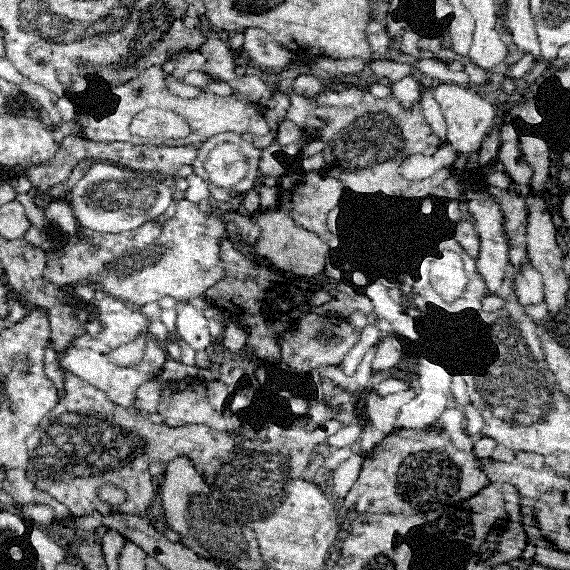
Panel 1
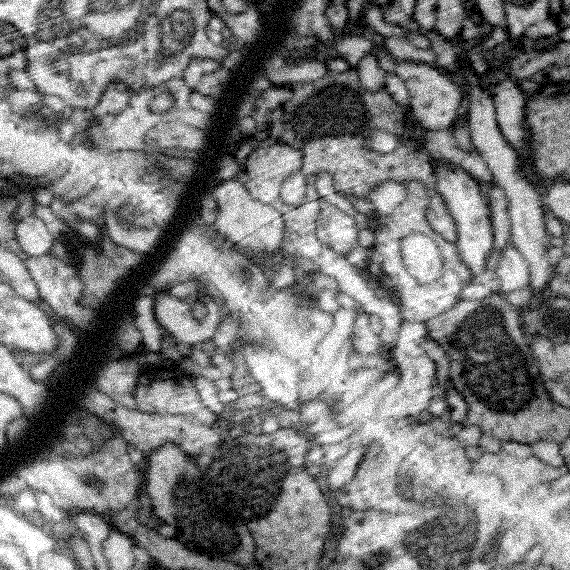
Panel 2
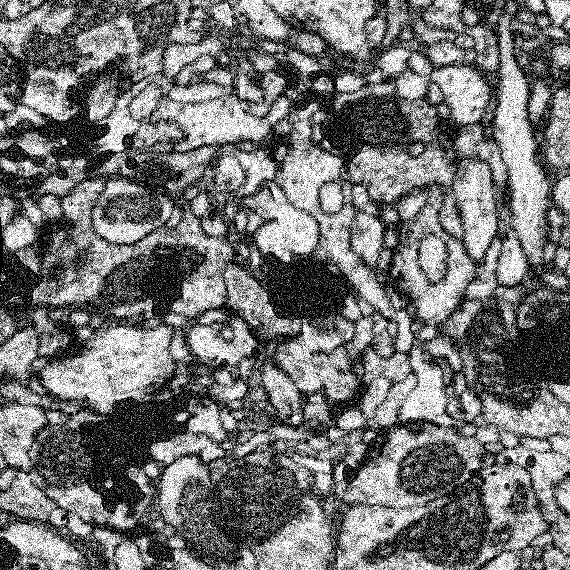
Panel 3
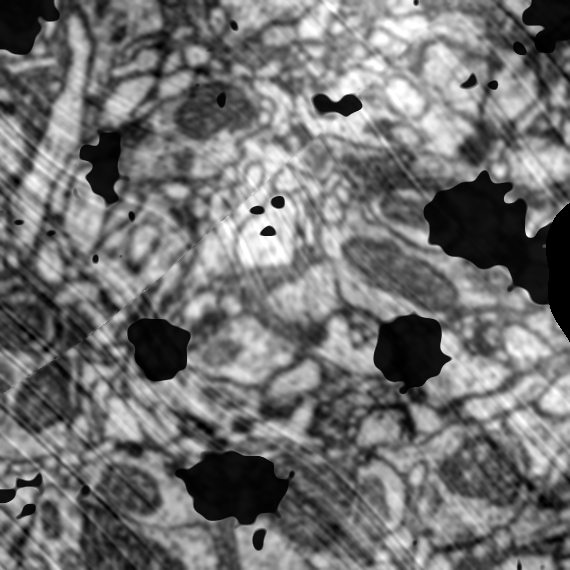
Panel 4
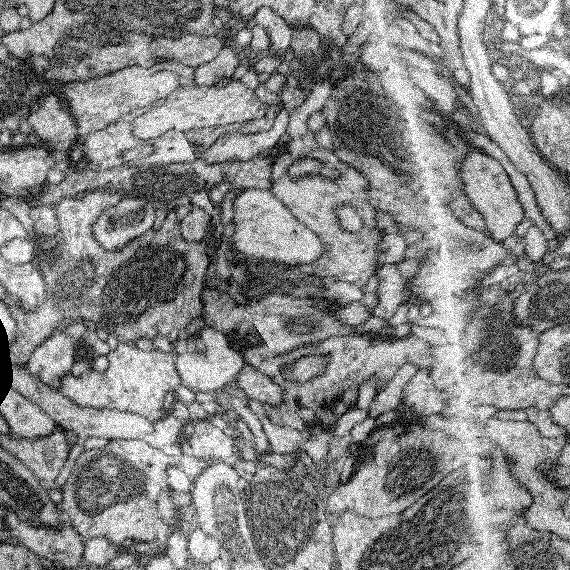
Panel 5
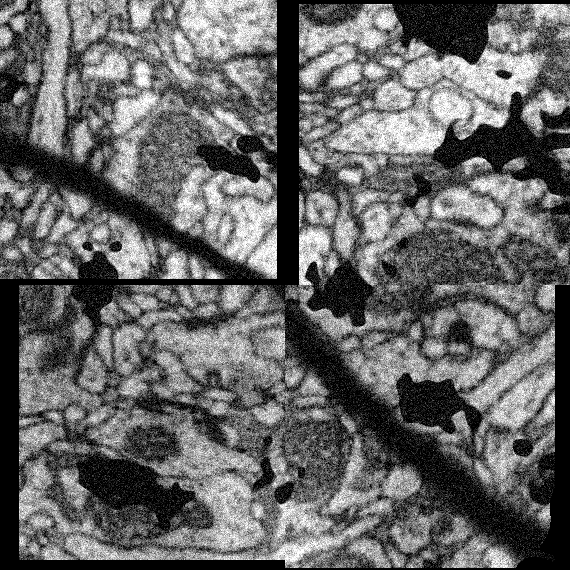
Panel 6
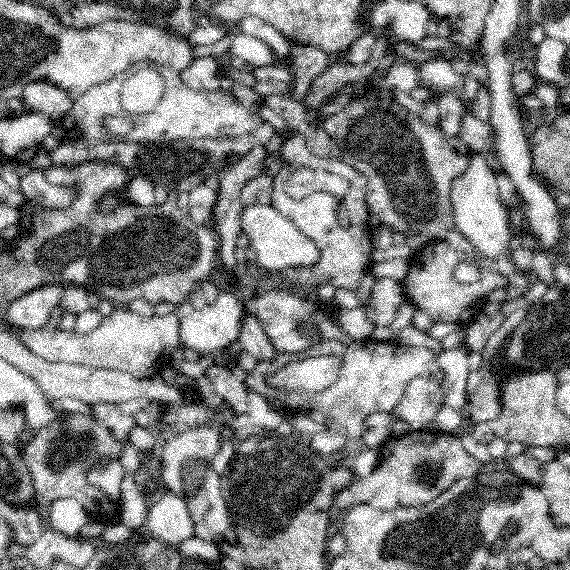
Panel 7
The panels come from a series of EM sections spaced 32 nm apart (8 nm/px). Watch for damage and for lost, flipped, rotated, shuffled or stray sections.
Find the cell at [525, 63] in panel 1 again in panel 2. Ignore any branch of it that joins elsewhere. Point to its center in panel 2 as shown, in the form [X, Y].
[498, 36]

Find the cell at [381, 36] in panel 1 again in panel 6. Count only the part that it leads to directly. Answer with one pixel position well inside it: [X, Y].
[182, 48]

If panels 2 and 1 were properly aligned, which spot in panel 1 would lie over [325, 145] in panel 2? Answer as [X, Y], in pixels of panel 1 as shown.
[369, 174]

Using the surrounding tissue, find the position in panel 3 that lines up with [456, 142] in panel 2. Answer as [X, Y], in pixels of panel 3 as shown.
[480, 137]

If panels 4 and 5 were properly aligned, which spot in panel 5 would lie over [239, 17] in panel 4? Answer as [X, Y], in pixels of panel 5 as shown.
[335, 17]

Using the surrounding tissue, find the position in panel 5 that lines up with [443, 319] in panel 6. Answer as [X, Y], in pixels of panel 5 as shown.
[91, 338]

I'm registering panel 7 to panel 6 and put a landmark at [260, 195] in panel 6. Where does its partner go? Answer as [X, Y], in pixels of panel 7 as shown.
[303, 190]

